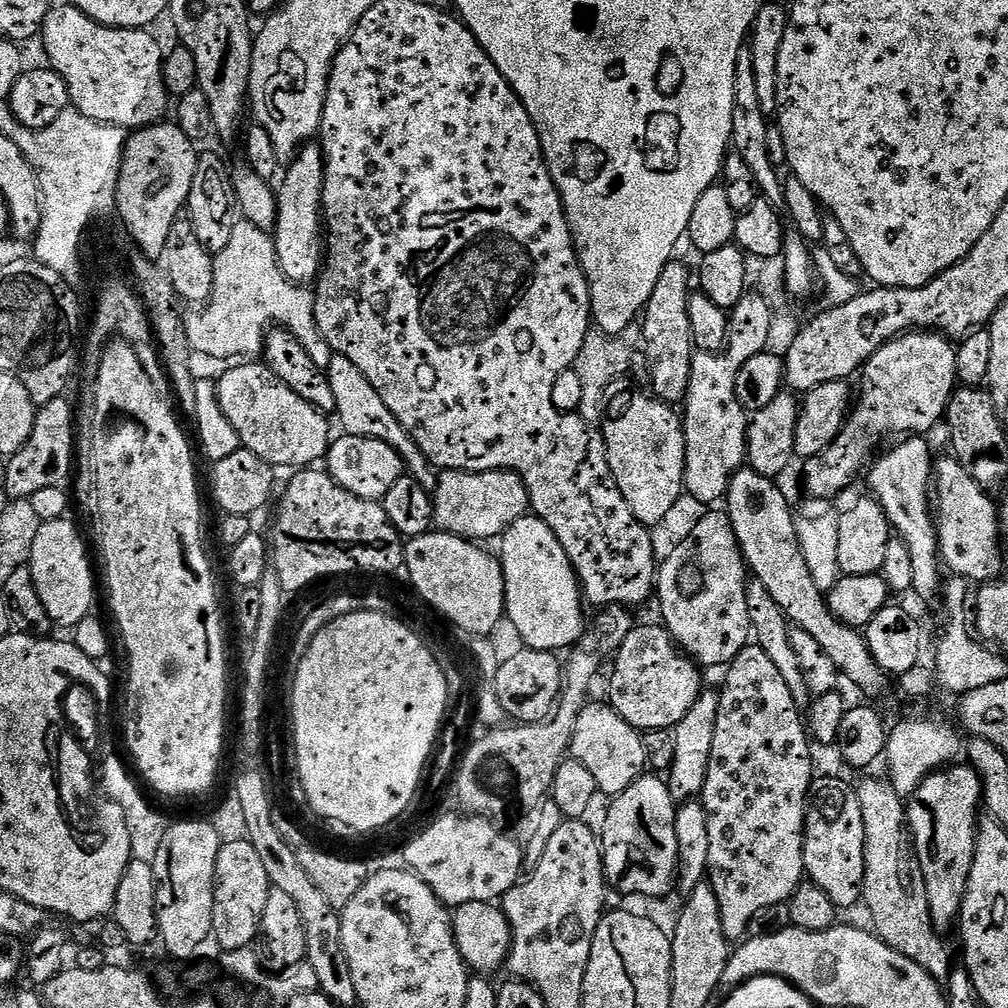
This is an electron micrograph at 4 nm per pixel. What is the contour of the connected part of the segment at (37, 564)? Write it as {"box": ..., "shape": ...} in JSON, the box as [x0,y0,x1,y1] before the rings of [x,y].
{"box":[30,518,93,630],"shape":[[[68,518],[45,520],[41,523],[34,538],[30,555],[30,567],[34,574],[34,582],[38,590],[38,598],[42,598],[42,606],[46,606],[46,614],[53,625],[60,624],[68,630],[75,629],[93,611],[92,608],[92,564],[88,561],[88,548],[80,537],[80,532],[68,521]]]}

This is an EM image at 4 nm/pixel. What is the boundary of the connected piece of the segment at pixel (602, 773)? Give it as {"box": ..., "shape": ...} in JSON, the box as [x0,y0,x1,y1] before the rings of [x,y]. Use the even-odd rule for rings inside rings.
{"box":[571,702,648,798],"shape":[[[608,702],[585,704],[572,735],[571,759],[577,760],[590,770],[601,793],[615,798],[639,778],[645,771],[648,752],[644,749],[645,738],[630,722],[624,720]]]}

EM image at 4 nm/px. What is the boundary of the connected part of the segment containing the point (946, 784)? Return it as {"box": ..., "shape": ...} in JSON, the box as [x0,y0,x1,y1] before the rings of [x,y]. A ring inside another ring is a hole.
{"box":[906,766,982,930],"shape":[[[970,766],[952,767],[945,767],[927,776],[906,804],[914,840],[916,836],[914,851],[918,868],[923,875],[928,895],[928,913],[932,916],[932,927],[936,930],[945,930],[944,928],[951,924],[953,927],[957,923],[968,889],[976,853],[978,817],[982,812],[979,774]]]}

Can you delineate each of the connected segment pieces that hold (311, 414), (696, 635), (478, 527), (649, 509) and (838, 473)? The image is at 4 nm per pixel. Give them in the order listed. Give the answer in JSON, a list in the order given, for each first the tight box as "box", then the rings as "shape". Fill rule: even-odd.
[{"box":[216,362,334,470],"shape":[[[256,362],[237,363],[232,366],[237,368],[230,369],[216,384],[217,402],[237,431],[241,445],[277,469],[304,470],[315,465],[312,464],[315,460],[323,461],[334,439],[328,426],[329,417],[310,406],[306,398],[298,398],[267,364],[252,363]]]},{"box":[658,510,753,667],"shape":[[[708,510],[682,546],[659,565],[658,600],[660,596],[660,612],[664,618],[662,624],[681,651],[701,667],[725,667],[732,663],[741,650],[749,647],[753,633],[750,610],[747,609],[749,581],[750,569],[744,563],[744,552],[734,534],[732,519],[724,510]]]},{"box":[434,472,529,542],"shape":[[[449,472],[439,473],[434,489],[434,524],[439,531],[461,536],[464,540],[485,542],[491,536],[503,537],[505,530],[529,511],[528,491],[516,472]]]},{"box":[602,392,686,524],"shape":[[[620,392],[609,404],[607,401],[602,435],[618,487],[632,512],[646,524],[651,521],[650,515],[661,515],[668,508],[672,484],[681,483],[686,446],[681,413],[645,392]]]},{"box":[803,330,958,500],"shape":[[[917,330],[896,337],[870,357],[862,369],[864,389],[858,392],[858,403],[851,409],[844,431],[822,455],[810,456],[803,461],[804,484],[814,499],[832,500],[839,492],[846,491],[859,478],[860,471],[862,476],[873,463],[874,457],[881,451],[880,443],[883,440],[923,437],[945,419],[948,404],[958,388],[957,349],[957,345],[947,336]]]}]

